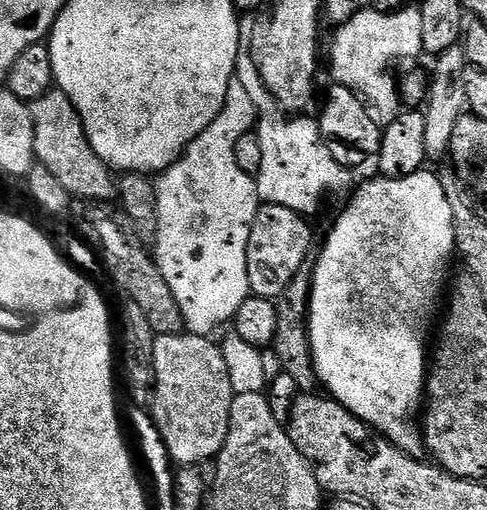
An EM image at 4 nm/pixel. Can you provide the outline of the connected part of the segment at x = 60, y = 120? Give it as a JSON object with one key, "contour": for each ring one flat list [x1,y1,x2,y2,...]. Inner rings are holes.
{"contour":[[52,88,47,94,29,103,29,108,34,125,34,157,41,166,48,168,48,172,52,172,52,176,56,176,56,180,60,180,60,184,64,184,66,191,75,199,87,198,87,203,90,204,106,204,110,197,113,199,116,194,115,175,110,167,104,164,104,160,100,160,100,156,96,156,88,136,84,132,84,124,66,93,63,90]]}

